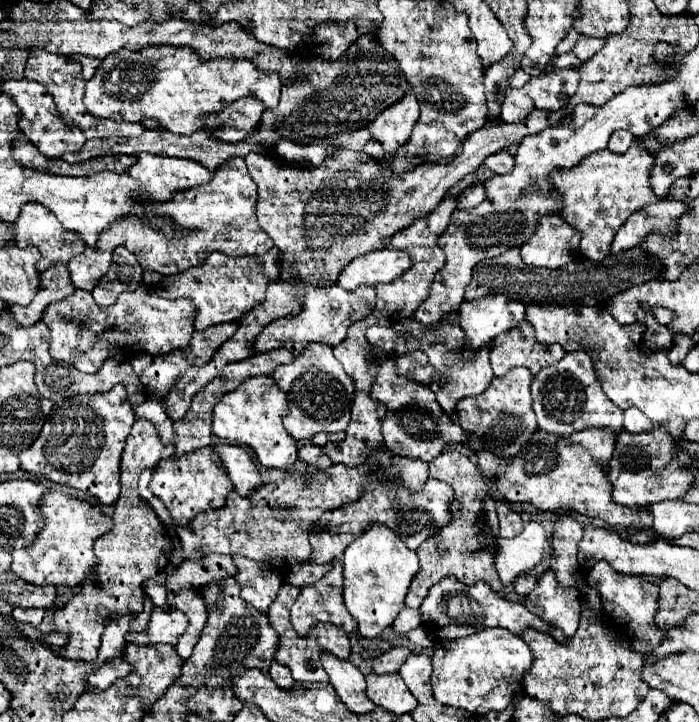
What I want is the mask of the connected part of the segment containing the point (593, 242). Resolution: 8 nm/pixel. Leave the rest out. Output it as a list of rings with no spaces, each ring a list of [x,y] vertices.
[[[633,142],[625,154],[599,150],[575,166],[575,170],[565,170],[559,178],[555,178],[555,182],[559,182],[559,190],[563,190],[563,198],[567,198],[567,214],[561,216],[583,234],[581,252],[589,260],[603,260],[609,256],[611,242],[627,218],[633,212],[661,200],[649,182],[653,164],[655,156],[647,150],[647,146]]]

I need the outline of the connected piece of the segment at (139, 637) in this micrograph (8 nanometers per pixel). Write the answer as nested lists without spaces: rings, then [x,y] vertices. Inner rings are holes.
[[[153,610],[149,628],[145,631],[127,632],[125,640],[129,644],[149,646],[149,644],[169,644],[175,646],[177,638],[187,630],[187,616],[181,610]]]

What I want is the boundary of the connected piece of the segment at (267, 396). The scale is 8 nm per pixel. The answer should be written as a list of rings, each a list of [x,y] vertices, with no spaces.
[[[269,374],[251,376],[239,388],[227,392],[213,410],[213,434],[219,438],[245,444],[255,450],[257,460],[265,468],[289,468],[297,460],[297,446],[287,438],[287,430],[281,420],[287,416],[289,404],[283,390],[279,390],[275,378]]]

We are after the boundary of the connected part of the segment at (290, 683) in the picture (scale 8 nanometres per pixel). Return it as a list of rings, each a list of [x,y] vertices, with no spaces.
[[[279,662],[271,664],[269,674],[271,674],[271,678],[275,680],[275,684],[279,688],[283,688],[283,690],[293,690],[295,688],[295,680],[291,678],[291,672],[285,666],[279,666]]]

